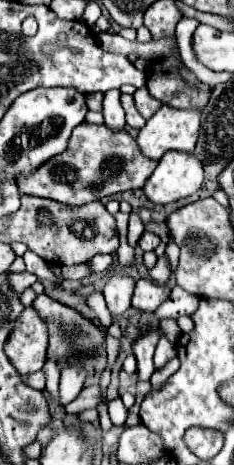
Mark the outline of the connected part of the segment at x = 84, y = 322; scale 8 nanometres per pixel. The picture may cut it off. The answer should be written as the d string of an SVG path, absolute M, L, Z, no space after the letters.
M44 293L36 297L32 307L42 317L42 321L46 321L46 327L48 327L48 359L54 359L58 363L58 367L68 365L68 363L76 363L84 355L92 357L92 355L102 355L106 351L104 331L100 327L96 327L88 317L78 313L76 309L62 305Z

